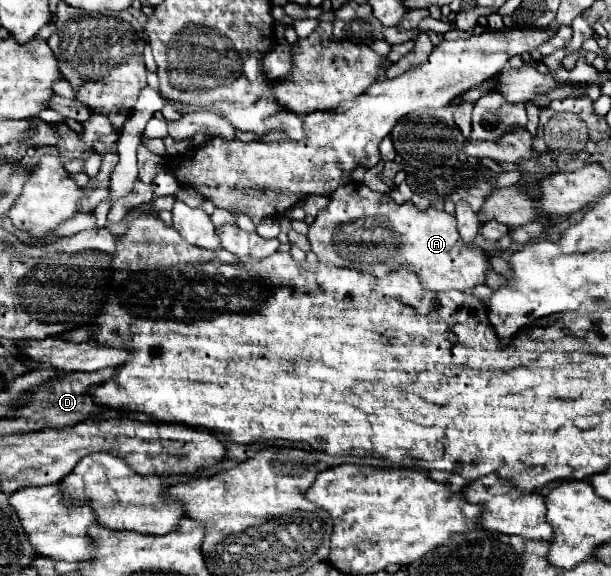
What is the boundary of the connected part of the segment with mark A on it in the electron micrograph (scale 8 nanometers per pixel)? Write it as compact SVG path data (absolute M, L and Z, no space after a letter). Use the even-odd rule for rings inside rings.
M351 181L347 185L341 185L329 199L327 209L319 211L315 221L309 227L309 243L311 251L317 253L319 261L337 265L337 267L349 267L357 271L367 271L375 277L383 277L395 269L409 269L421 277L421 283L429 291L463 291L471 293L477 285L485 283L485 275L491 269L491 257L479 249L475 243L465 243L457 231L455 217L437 211L433 207L419 211L411 201L405 201L397 205L389 195L385 193L375 193L371 191L365 183Z

